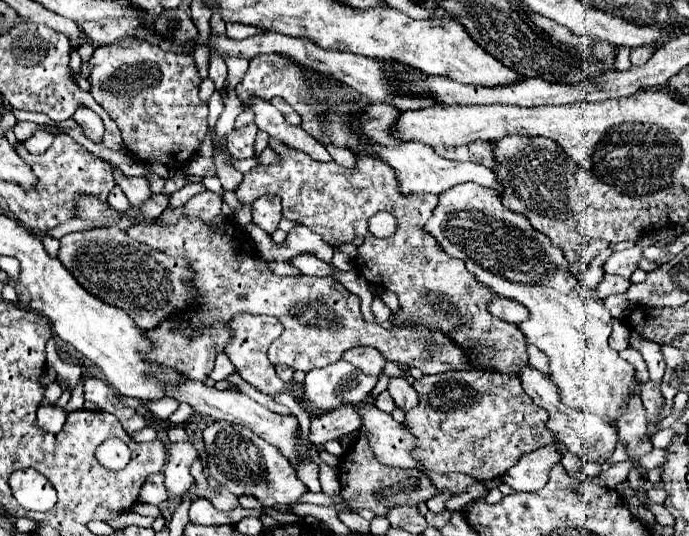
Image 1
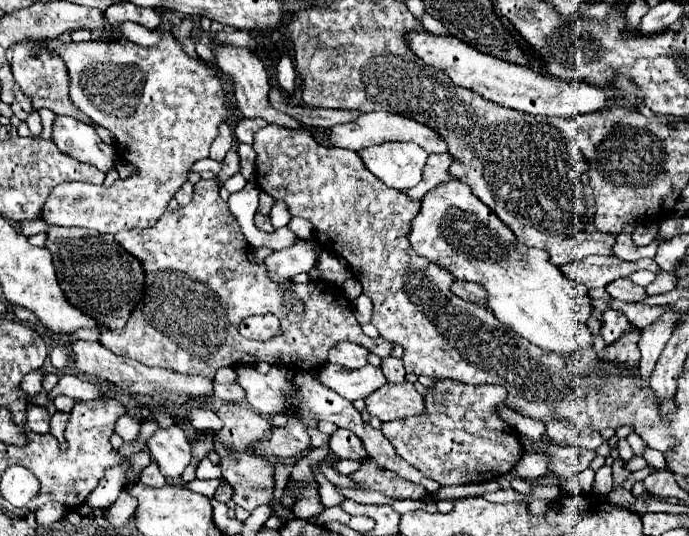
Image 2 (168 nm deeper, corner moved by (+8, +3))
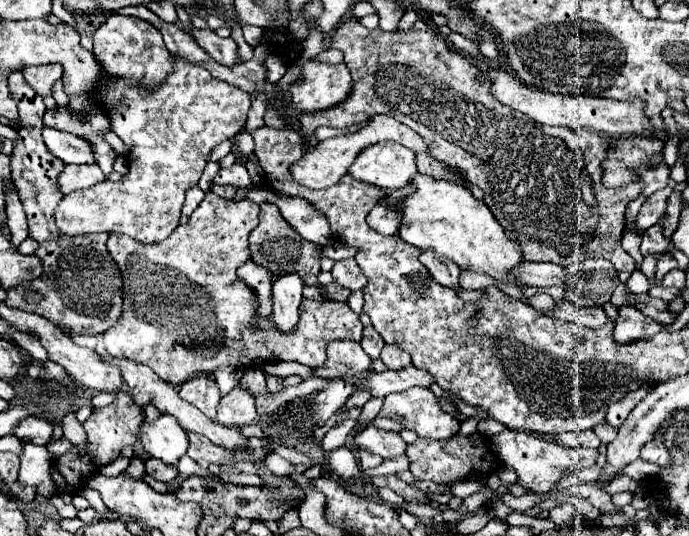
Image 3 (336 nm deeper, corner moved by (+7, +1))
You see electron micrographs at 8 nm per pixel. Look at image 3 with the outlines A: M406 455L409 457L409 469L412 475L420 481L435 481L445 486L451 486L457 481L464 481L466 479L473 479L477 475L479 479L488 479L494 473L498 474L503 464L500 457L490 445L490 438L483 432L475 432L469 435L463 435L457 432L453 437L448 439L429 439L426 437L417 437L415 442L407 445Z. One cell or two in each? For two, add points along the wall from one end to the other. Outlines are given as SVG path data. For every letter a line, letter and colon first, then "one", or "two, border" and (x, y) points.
A: one

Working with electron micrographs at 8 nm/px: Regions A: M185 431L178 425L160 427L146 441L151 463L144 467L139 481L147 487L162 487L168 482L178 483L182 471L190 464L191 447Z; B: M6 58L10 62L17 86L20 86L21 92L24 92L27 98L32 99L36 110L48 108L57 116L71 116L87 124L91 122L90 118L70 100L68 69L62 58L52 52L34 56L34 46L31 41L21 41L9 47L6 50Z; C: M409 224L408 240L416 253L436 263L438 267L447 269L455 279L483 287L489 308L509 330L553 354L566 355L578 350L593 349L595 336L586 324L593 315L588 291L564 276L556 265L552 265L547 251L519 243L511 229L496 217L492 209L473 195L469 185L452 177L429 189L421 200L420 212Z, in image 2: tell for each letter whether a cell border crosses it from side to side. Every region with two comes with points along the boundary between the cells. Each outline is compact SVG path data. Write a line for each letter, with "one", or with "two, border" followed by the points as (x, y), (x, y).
A: two, border (151, 460), (155, 462), (159, 470), (169, 481)
B: one
C: one

